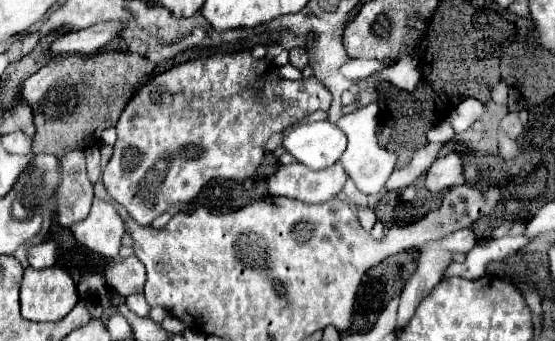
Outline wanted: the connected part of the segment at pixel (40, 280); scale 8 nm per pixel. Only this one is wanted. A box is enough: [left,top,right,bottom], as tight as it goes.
[21,266,79,322]

